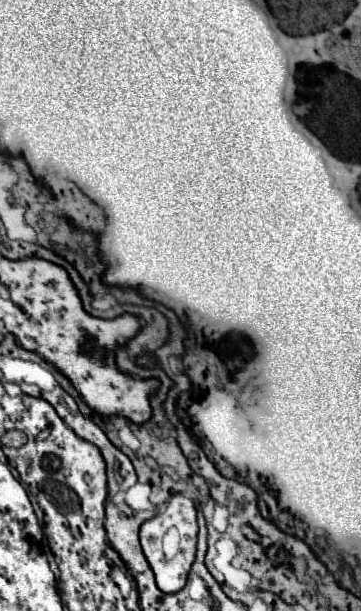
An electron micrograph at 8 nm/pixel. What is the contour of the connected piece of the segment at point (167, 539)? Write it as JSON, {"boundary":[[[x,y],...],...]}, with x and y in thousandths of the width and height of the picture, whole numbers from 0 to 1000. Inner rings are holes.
{"boundary":[[[501,809],[474,812],[457,835],[391,861],[385,877],[391,877],[396,907],[407,910],[407,920],[418,923],[418,930],[429,936],[435,959],[463,972],[501,966],[512,959],[518,936],[524,936],[535,913],[540,913],[540,890],[546,890],[540,822],[524,812],[501,812]]]}

